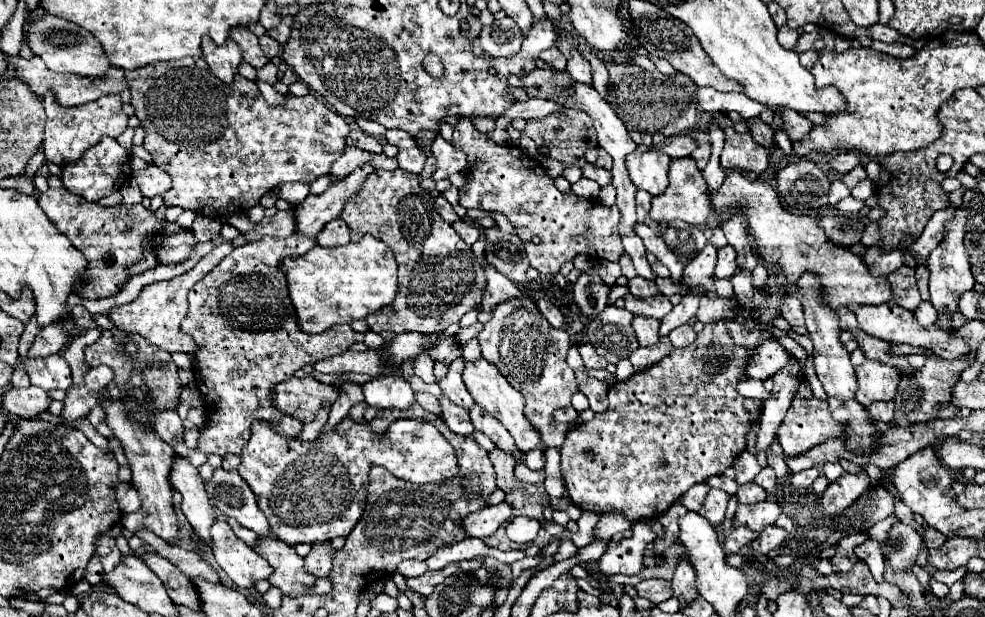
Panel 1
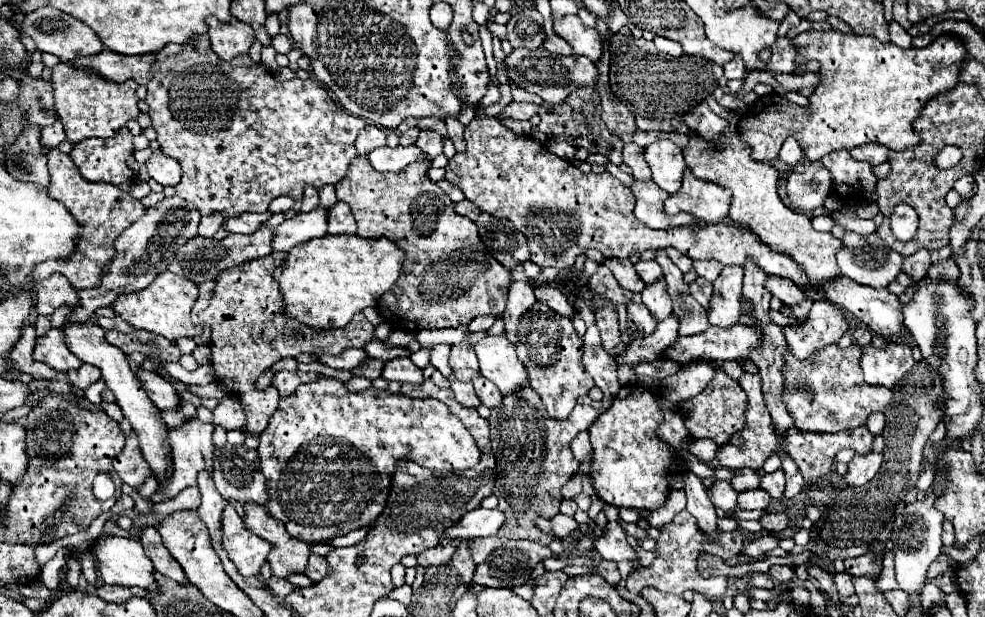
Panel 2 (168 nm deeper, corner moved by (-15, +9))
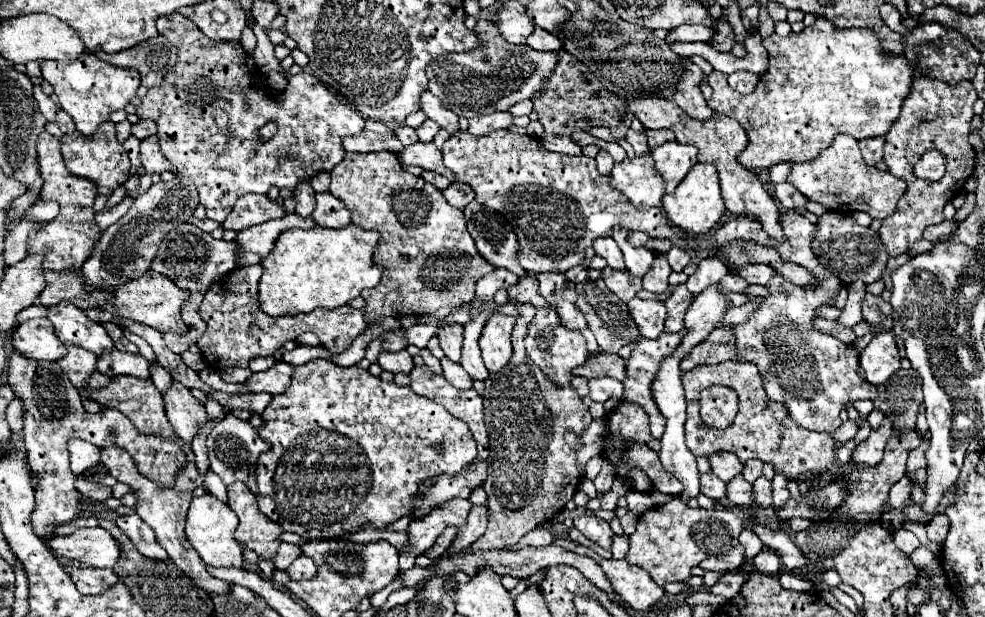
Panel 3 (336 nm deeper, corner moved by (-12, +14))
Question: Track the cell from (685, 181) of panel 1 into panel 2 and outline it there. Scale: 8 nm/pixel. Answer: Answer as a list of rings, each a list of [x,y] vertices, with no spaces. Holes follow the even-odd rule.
[[[689,169],[683,173],[683,185],[675,195],[665,201],[665,211],[677,215],[681,211],[705,221],[719,223],[727,217],[731,203],[731,193],[715,183],[697,179]]]

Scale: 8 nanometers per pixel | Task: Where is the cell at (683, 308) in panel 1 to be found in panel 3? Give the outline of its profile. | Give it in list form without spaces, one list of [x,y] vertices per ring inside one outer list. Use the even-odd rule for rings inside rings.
[[[604,354],[590,356],[582,366],[574,368],[574,376],[584,378],[598,378],[598,376],[610,376],[616,380],[624,380],[624,360],[618,354]]]

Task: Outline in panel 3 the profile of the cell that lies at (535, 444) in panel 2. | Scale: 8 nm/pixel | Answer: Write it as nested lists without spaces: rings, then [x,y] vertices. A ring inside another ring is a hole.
[[[518,304],[520,318],[512,332],[514,354],[510,362],[500,370],[492,372],[484,382],[484,422],[490,436],[490,456],[488,456],[488,478],[482,488],[488,494],[488,528],[472,550],[492,550],[516,544],[524,534],[536,526],[552,520],[582,482],[582,472],[578,470],[576,454],[572,446],[566,444],[566,432],[574,432],[580,442],[582,432],[590,426],[592,416],[582,404],[582,398],[572,386],[556,388],[532,364],[526,354],[524,338],[530,320],[534,320],[534,306]]]

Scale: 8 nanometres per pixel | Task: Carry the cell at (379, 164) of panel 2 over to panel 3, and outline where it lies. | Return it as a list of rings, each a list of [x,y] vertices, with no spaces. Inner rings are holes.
[[[428,142],[428,144],[412,144],[408,148],[404,148],[402,152],[396,154],[400,162],[406,162],[406,164],[414,164],[414,166],[420,166],[424,170],[432,170],[436,174],[442,174],[446,178],[450,178],[450,182],[456,182],[456,176],[452,176],[452,172],[448,172],[442,164],[442,152],[436,148],[434,142]]]

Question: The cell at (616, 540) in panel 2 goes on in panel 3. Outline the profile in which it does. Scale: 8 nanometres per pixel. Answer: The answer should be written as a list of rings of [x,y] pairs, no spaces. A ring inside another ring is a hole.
[[[584,514],[584,516],[580,516],[580,518],[574,520],[574,526],[588,540],[592,540],[594,544],[598,544],[598,546],[602,546],[606,550],[610,548],[610,544],[612,544],[612,530],[610,530],[610,526],[608,526],[606,520],[598,518],[594,514]]]

